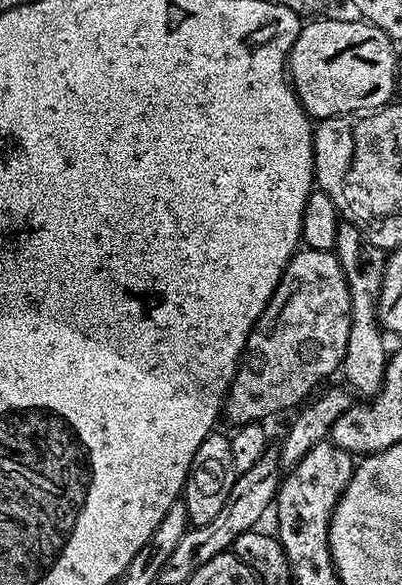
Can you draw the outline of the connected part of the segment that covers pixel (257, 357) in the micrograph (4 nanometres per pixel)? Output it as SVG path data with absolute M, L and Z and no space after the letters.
M306 248L296 250L265 312L261 312L257 324L249 332L239 367L235 369L235 379L227 389L223 414L232 422L232 427L248 426L251 422L262 423L267 420L263 418L270 414L279 414L282 410L294 411L300 404L306 403L316 393L315 385L342 367L350 323L349 284L335 253Z

